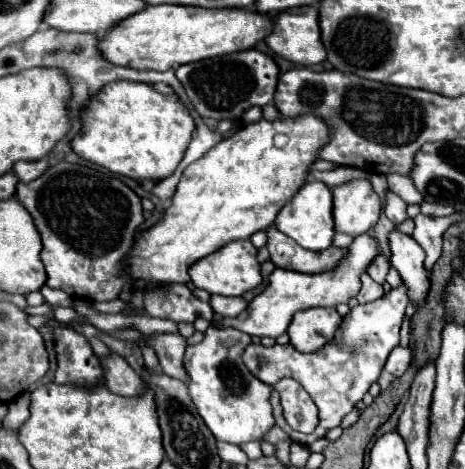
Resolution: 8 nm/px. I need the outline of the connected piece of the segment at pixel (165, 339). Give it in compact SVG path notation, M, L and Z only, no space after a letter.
M153 334L151 338L147 338L145 342L149 348L153 348L153 352L159 358L159 366L161 372L165 372L167 376L179 378L183 382L187 382L187 372L183 368L183 352L185 352L185 338L179 334Z

